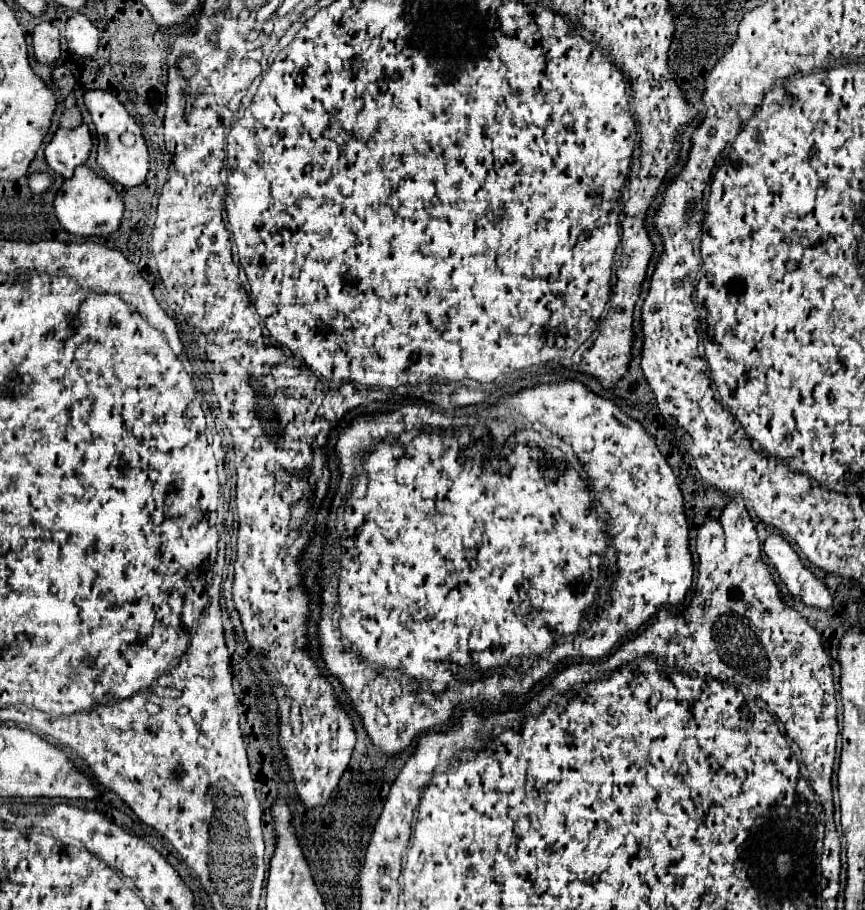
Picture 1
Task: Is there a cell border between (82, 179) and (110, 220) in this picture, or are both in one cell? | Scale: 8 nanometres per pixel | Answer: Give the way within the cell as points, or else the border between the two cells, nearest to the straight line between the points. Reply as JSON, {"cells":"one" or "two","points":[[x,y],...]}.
{"cells":"one","points":[[100,199]]}

